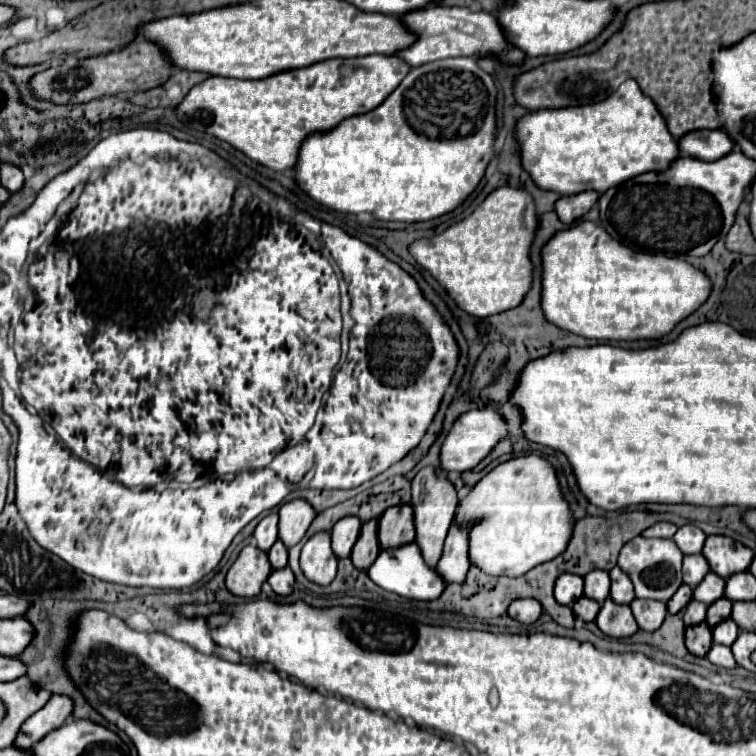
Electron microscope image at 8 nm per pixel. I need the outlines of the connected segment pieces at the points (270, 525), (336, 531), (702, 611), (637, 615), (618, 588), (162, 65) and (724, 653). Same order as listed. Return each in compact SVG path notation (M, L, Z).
M272 513L272 515L268 515L268 517L264 517L258 525L256 525L256 529L254 529L254 539L256 539L256 547L260 549L260 551L268 551L272 545L274 545L274 541L278 539L278 515L276 513Z
M354 515L342 517L332 527L332 551L336 557L350 557L350 551L358 539L360 527L362 527L362 523Z
M692 599L692 601L686 605L686 609L684 609L684 623L686 623L686 625L698 625L698 623L702 623L702 621L706 619L706 609L708 609L708 607L706 607L704 603Z
M638 597L630 603L630 609L634 613L634 619L636 619L638 627L644 629L644 631L656 631L662 625L662 621L668 613L668 609L662 601L638 599Z
M614 567L610 571L610 581L612 581L612 589L610 589L610 597L612 601L620 603L620 605L628 605L634 599L634 589L632 589L632 581L628 579L626 573L622 573L620 567Z
M134 39L128 45L124 45L122 49L116 49L112 53L104 53L98 57L88 57L82 59L78 65L70 67L66 63L58 65L58 67L50 67L48 71L40 71L30 79L30 91L34 97L38 99L46 99L52 101L56 105L74 105L74 103L88 103L92 99L98 99L102 95L116 95L120 91L124 93L138 93L138 91L146 91L152 87L162 85L162 81L166 81L166 77L170 77L170 63L166 61L166 57L162 55L162 51L158 47L154 47L152 43L144 41L144 39Z
M714 643L714 645L710 647L706 659L708 659L710 663L714 663L714 665L718 665L718 667L726 667L726 669L730 669L730 667L736 665L736 661L734 661L734 657L732 657L732 651L730 651L730 647L726 647L726 645L716 645L716 643Z

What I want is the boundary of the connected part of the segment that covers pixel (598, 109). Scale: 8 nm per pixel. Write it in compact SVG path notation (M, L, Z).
M626 79L612 95L592 105L526 113L516 121L514 137L520 147L522 169L540 189L560 195L588 189L604 193L638 173L666 169L678 157L676 139L668 133L652 99L642 95L634 79Z

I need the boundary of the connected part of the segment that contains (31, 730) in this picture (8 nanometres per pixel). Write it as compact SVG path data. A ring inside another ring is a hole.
M58 693L52 695L50 701L38 713L34 713L26 721L26 725L22 725L22 733L18 733L14 745L24 749L34 747L50 731L62 727L64 721L72 715L72 711L74 711L74 701L70 697L64 697Z

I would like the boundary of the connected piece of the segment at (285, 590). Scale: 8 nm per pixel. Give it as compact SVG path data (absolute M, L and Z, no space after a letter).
M284 567L284 569L278 569L278 571L272 571L270 577L268 577L268 583L272 587L272 591L280 597L286 597L292 593L292 585L294 585L294 573Z

